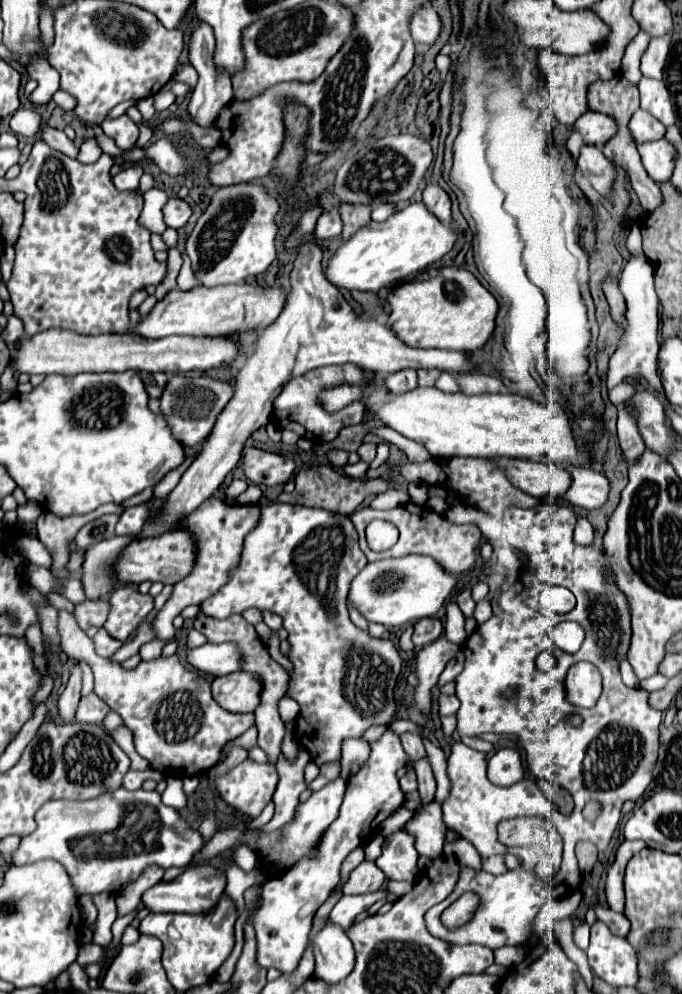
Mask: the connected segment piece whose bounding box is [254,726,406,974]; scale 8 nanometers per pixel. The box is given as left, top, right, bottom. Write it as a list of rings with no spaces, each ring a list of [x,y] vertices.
[[[386,726],[386,732],[376,742],[370,742],[370,758],[366,760],[366,764],[348,780],[344,802],[340,806],[340,816],[336,818],[336,822],[330,824],[330,830],[326,830],[326,838],[324,838],[322,846],[318,846],[316,858],[314,860],[304,860],[304,862],[296,864],[292,870],[288,870],[288,872],[284,872],[284,874],[266,882],[264,892],[262,892],[262,906],[254,912],[258,964],[262,968],[278,968],[282,974],[288,974],[298,966],[298,962],[300,962],[300,958],[302,958],[302,954],[304,954],[304,950],[310,942],[308,936],[310,936],[310,930],[312,930],[312,918],[314,918],[316,910],[326,902],[332,888],[340,882],[340,864],[342,864],[342,860],[354,848],[362,846],[362,842],[372,834],[374,824],[378,826],[378,820],[384,822],[394,810],[398,810],[402,806],[404,792],[400,790],[396,770],[402,768],[404,764],[406,764],[406,754],[404,754],[404,748],[400,744],[400,736]]]

